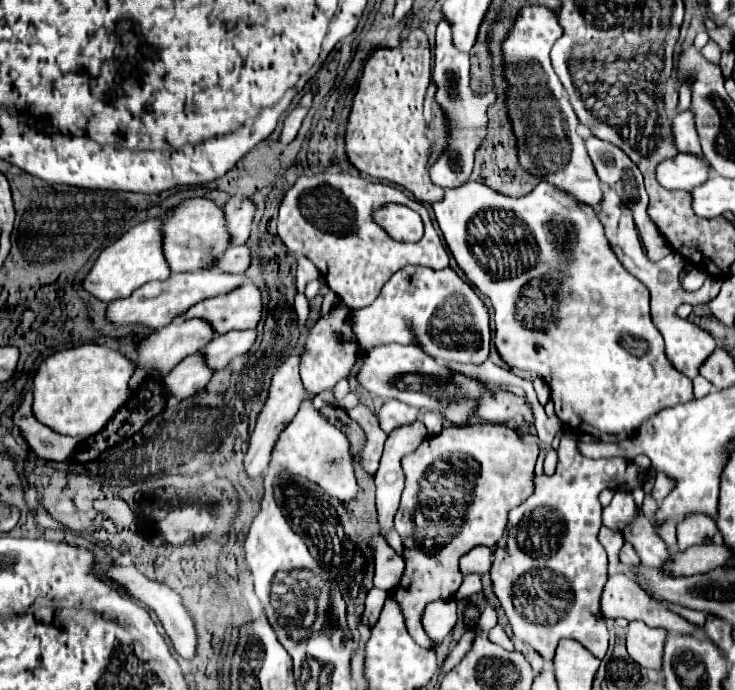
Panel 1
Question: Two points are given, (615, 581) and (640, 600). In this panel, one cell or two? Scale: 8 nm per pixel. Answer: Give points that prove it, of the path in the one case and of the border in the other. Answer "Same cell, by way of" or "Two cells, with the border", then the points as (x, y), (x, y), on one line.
Same cell, by way of (629, 586)

